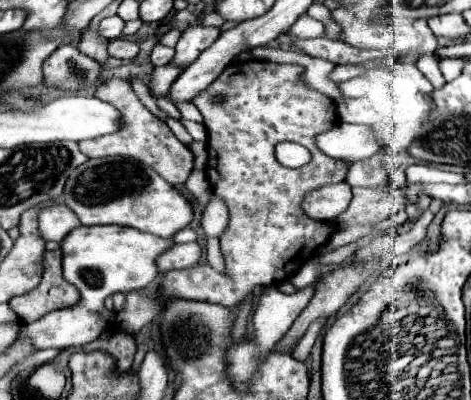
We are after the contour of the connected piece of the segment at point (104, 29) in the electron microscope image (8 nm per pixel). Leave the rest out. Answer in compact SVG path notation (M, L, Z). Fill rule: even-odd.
M111 16L111 18L103 18L99 24L99 34L107 40L115 40L121 36L123 30L123 20L119 20L119 16Z

